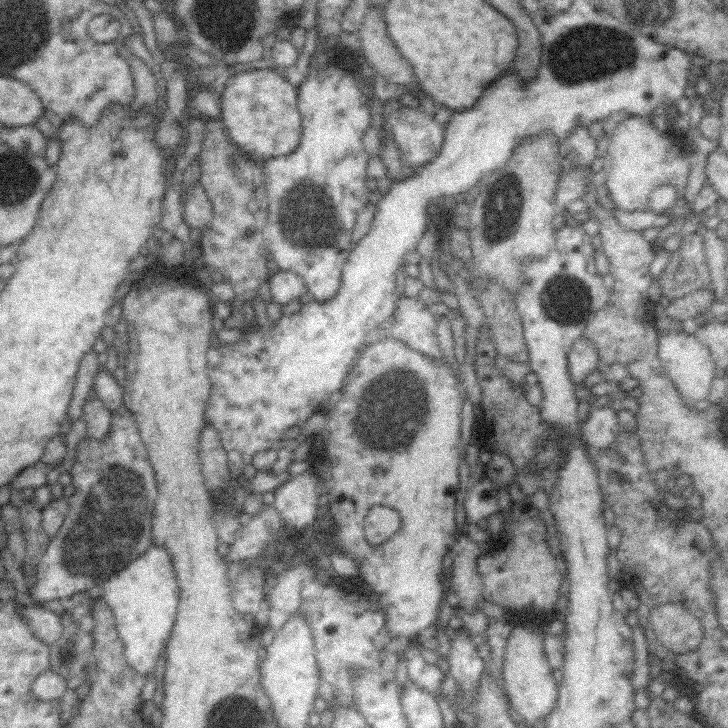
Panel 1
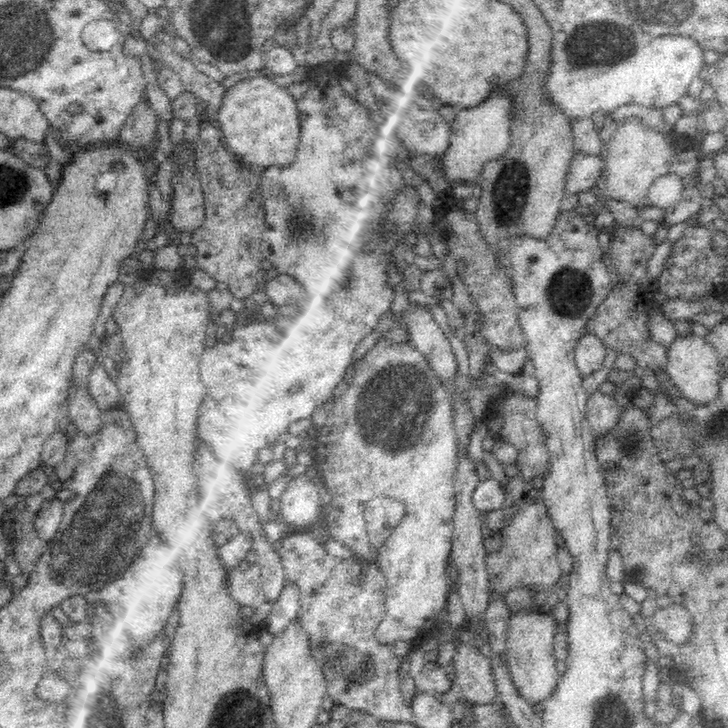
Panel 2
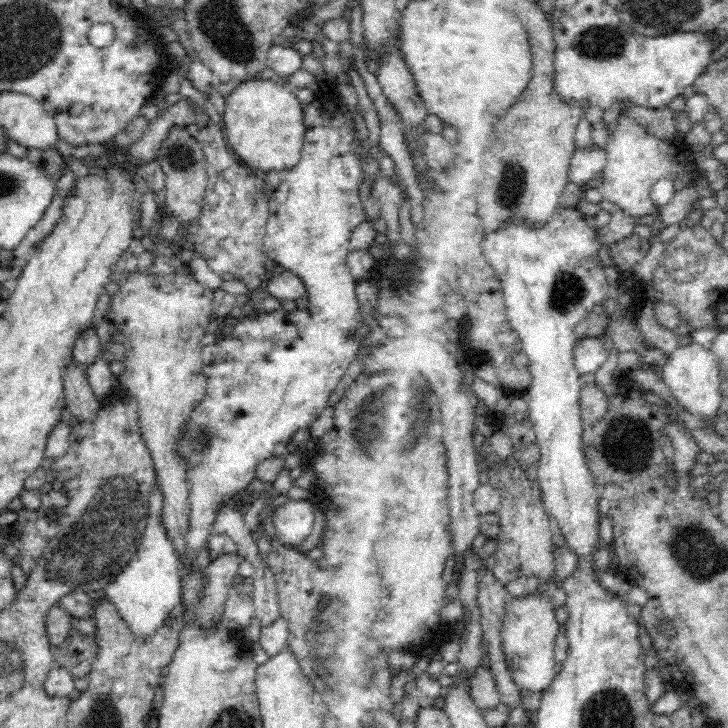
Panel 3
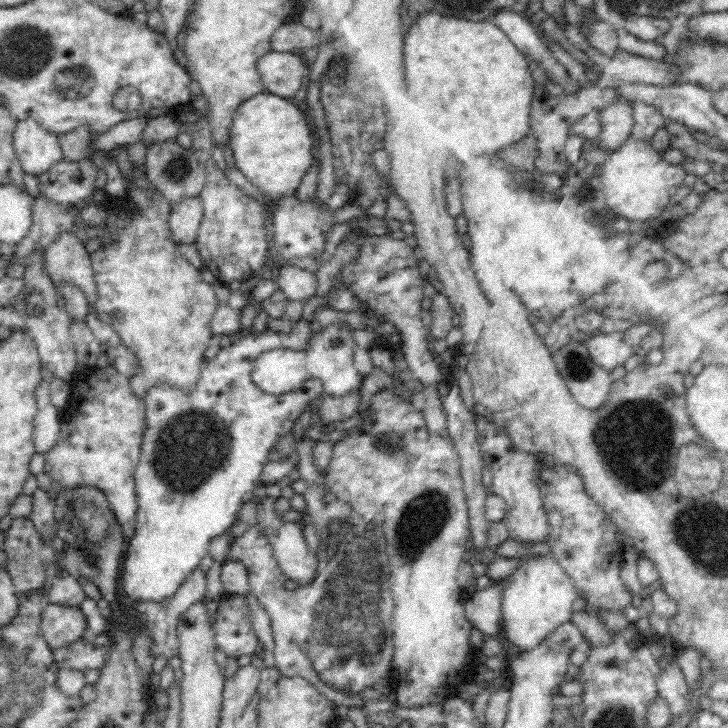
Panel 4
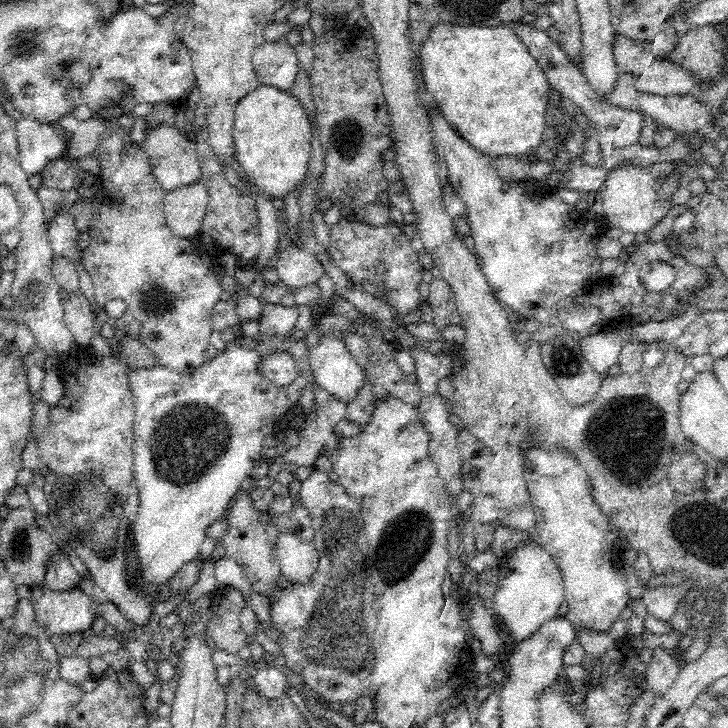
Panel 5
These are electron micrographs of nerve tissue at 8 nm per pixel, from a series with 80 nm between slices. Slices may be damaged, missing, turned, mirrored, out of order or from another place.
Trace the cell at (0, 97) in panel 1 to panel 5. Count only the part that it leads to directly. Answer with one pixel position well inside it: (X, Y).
(39, 144)

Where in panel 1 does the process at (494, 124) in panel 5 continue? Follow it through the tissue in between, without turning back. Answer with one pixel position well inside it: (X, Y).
(459, 45)

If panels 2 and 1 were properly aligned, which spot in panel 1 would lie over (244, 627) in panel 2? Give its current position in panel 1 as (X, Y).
(240, 634)

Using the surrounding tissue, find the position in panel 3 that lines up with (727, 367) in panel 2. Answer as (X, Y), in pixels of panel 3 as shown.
(724, 367)

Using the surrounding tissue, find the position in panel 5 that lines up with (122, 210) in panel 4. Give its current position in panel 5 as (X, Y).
(122, 202)

